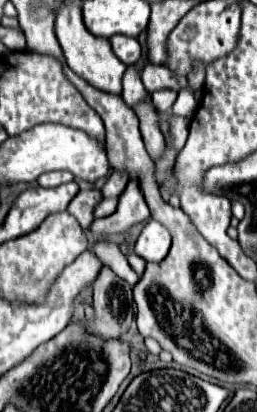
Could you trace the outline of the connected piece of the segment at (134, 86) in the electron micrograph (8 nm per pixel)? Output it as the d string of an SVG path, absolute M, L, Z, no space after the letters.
M146 31L138 37L138 41L142 43L144 55L142 55L142 59L140 59L136 65L130 65L130 67L126 69L124 79L122 79L122 85L124 85L124 89L122 89L122 99L124 99L124 103L126 103L128 107L136 107L138 103L146 101L148 95L150 95L150 93L144 89L144 85L142 85L142 81L140 81L140 75L138 75L140 65L146 63Z

